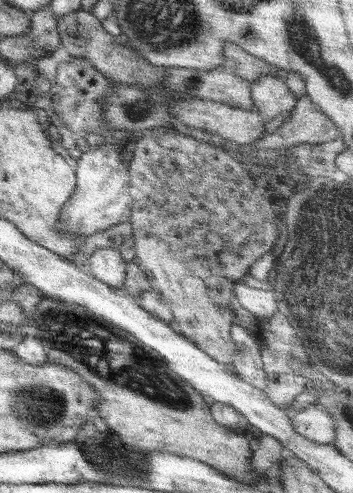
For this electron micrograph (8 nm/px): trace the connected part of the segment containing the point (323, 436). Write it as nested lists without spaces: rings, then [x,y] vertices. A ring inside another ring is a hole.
[[[309,405],[297,417],[291,417],[291,423],[295,432],[313,442],[329,444],[335,437],[335,421],[323,407]]]

